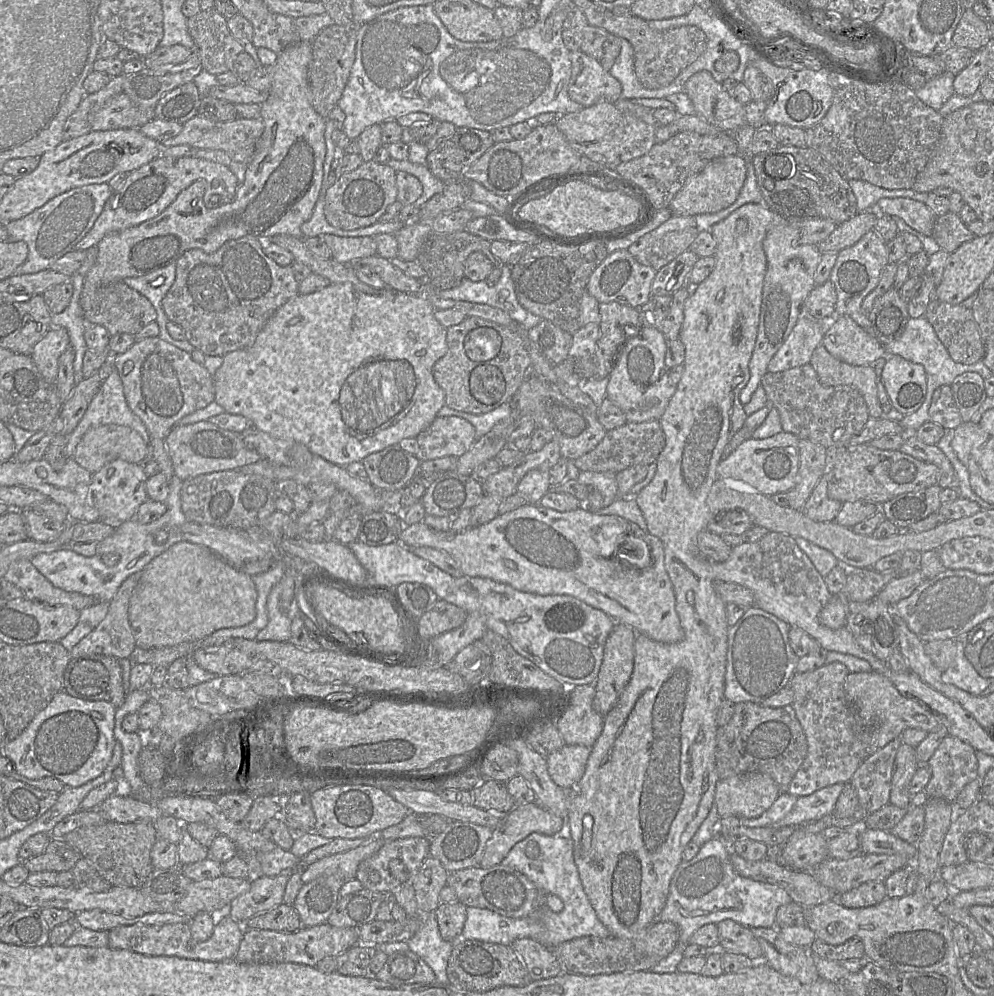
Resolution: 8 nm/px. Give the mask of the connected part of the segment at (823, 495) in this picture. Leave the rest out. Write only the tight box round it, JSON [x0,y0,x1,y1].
[801,473,842,522]

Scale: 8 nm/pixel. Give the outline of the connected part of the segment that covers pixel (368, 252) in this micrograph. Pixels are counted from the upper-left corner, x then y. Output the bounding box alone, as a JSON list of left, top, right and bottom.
[318,234,376,263]

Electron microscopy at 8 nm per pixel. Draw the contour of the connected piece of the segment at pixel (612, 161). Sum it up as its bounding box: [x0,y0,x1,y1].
[555,103,657,170]

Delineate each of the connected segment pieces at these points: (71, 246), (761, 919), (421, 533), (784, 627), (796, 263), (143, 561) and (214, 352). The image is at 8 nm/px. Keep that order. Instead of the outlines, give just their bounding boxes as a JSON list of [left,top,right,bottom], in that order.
[[4,183,113,274],[649,837,792,973],[399,504,684,643],[725,605,799,704],[741,212,821,404],[30,474,186,603],[162,236,299,357]]

